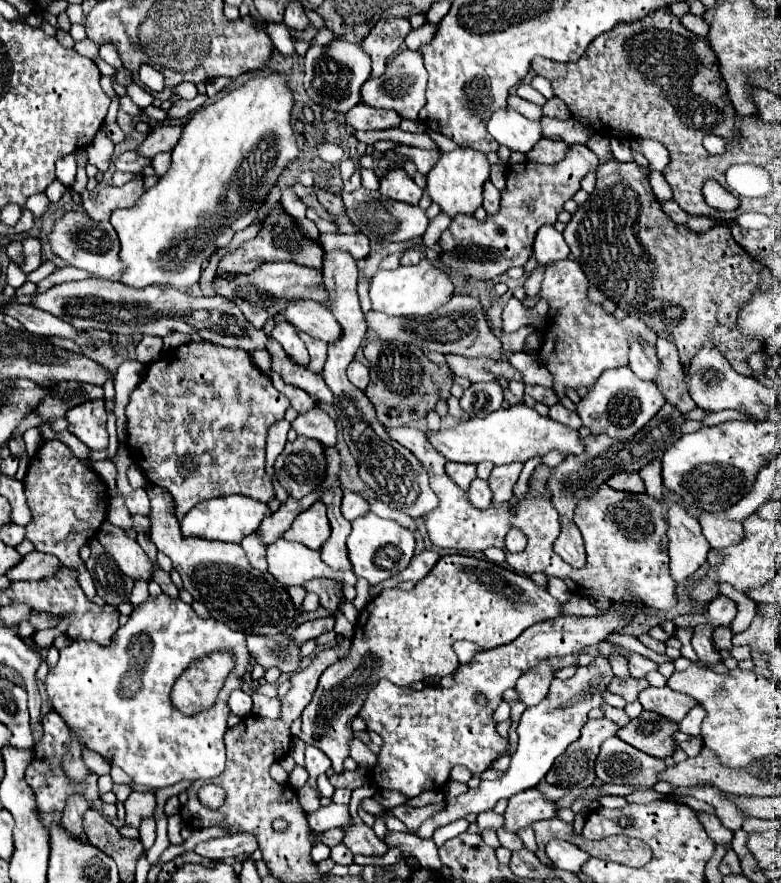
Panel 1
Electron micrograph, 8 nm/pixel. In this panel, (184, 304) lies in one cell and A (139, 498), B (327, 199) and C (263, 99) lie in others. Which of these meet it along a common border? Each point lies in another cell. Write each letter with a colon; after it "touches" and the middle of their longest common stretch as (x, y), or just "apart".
A: apart
B: apart
C: touches (154, 284)

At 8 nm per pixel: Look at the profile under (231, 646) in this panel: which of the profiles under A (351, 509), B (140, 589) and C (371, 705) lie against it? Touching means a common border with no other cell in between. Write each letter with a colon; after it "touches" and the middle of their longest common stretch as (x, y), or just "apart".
A: apart
B: touches (143, 601)
C: apart

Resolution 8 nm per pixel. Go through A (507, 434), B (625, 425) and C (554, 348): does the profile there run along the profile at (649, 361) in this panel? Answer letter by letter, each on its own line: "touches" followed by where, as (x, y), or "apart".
A: apart
B: touches (637, 374)
C: touches (639, 340)

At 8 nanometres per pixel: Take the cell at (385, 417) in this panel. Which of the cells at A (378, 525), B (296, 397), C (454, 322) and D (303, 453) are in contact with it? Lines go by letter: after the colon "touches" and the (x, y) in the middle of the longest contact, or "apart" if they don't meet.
A: apart
B: apart
C: touches (398, 341)
D: apart

